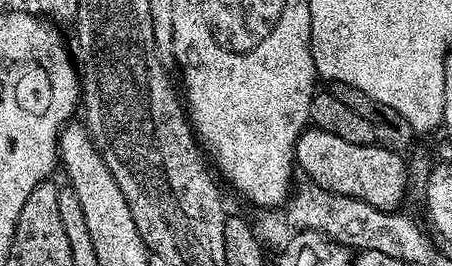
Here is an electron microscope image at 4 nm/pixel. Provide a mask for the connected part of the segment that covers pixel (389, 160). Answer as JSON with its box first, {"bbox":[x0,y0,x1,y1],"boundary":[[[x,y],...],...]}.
{"bbox":[295,128,410,211],"boundary":[[[306,128],[296,142],[295,165],[309,183],[362,200],[379,210],[399,211],[408,190],[408,174],[410,178],[409,163],[400,158],[403,157],[397,151],[387,150],[383,144],[349,144],[330,132]]]}

